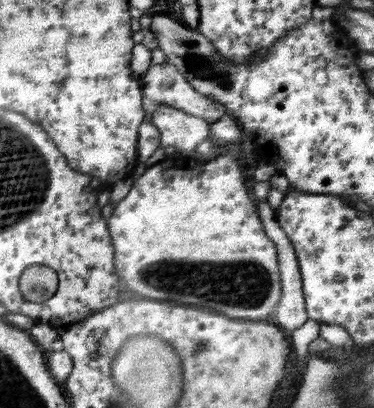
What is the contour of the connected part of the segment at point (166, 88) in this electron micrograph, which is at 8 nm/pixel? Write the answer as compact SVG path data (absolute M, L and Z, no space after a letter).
M169 61L160 65L153 65L143 77L143 81L145 85L146 111L148 111L150 118L162 104L180 108L194 116L202 116L210 123L218 121L226 112L225 107L220 102L212 100L208 96L196 91L187 82L186 76L179 70L179 67L176 67L176 64L170 63Z

